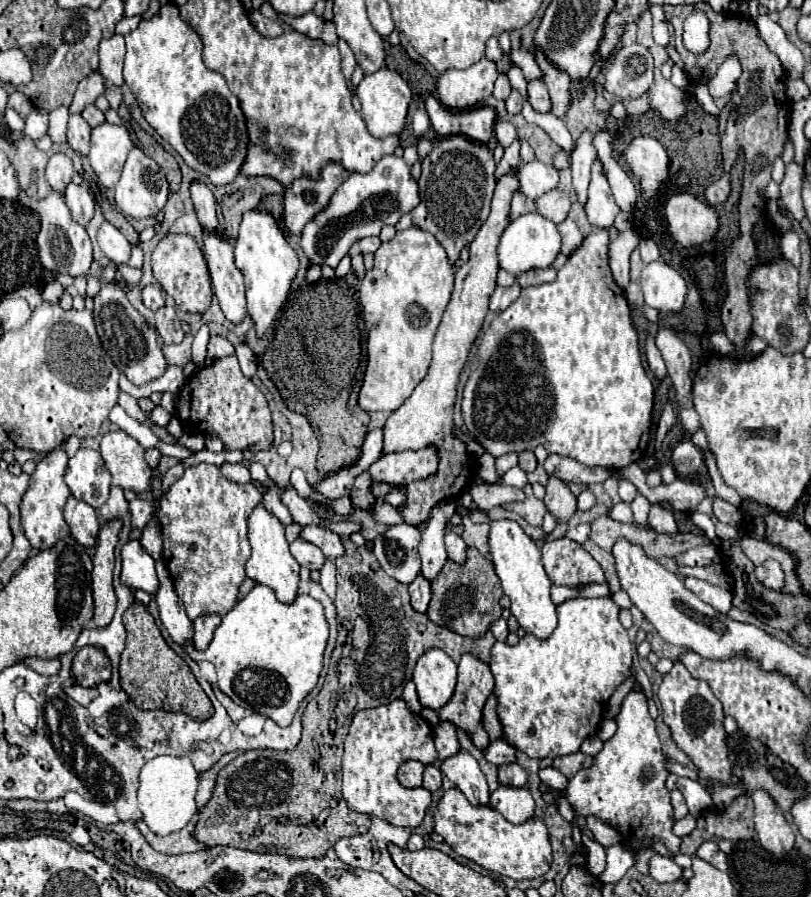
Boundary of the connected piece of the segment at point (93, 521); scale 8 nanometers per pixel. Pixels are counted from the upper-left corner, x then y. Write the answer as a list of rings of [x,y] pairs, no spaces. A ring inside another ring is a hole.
[[[70,497],[66,501],[64,507],[64,519],[70,527],[72,537],[82,543],[84,547],[94,547],[96,545],[96,535],[98,535],[98,517],[96,517],[96,509],[90,507],[84,501],[78,501],[74,497]]]

